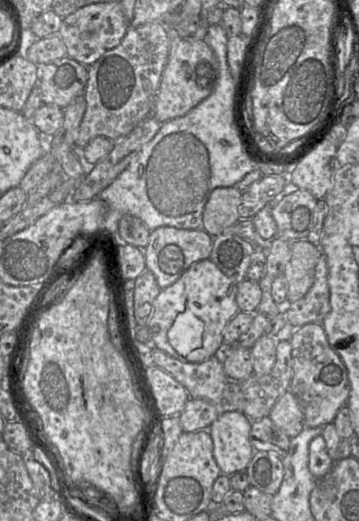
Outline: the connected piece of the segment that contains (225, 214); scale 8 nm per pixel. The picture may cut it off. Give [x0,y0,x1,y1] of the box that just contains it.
[203,187,242,237]

